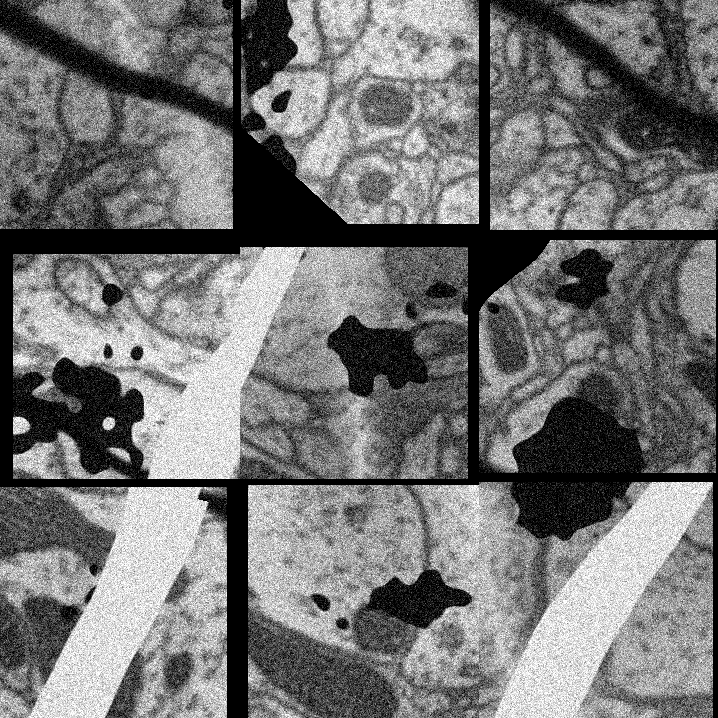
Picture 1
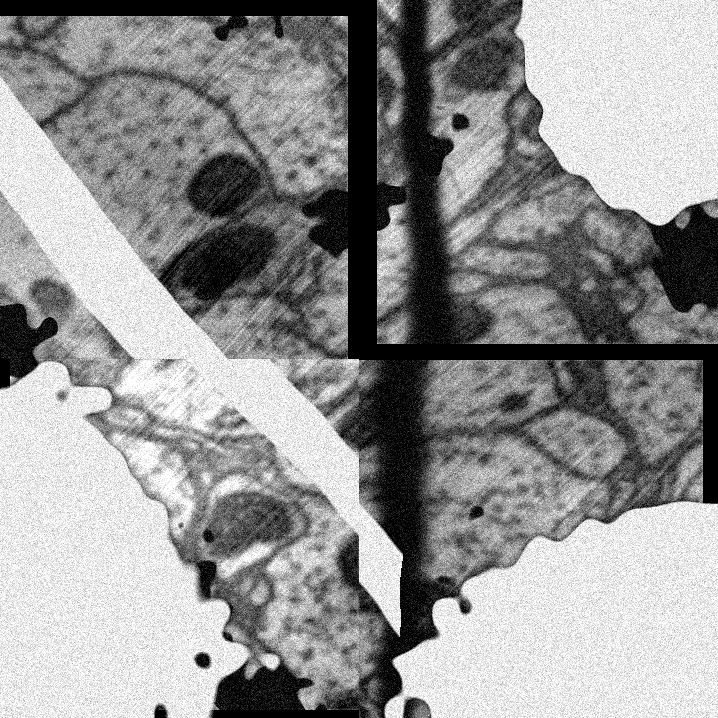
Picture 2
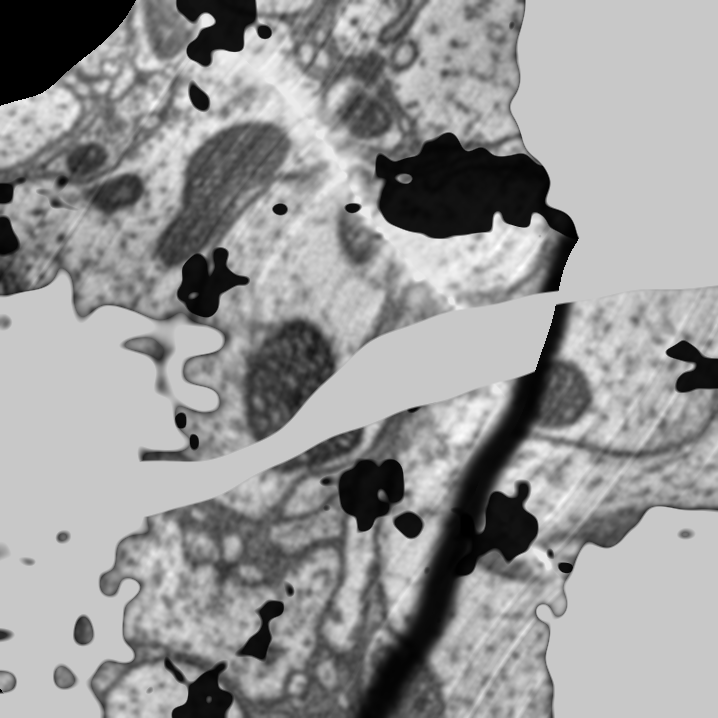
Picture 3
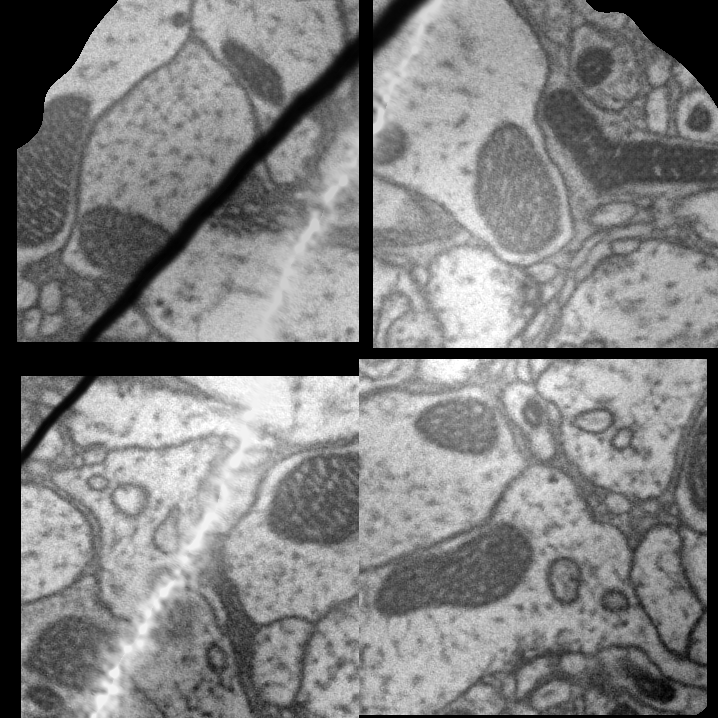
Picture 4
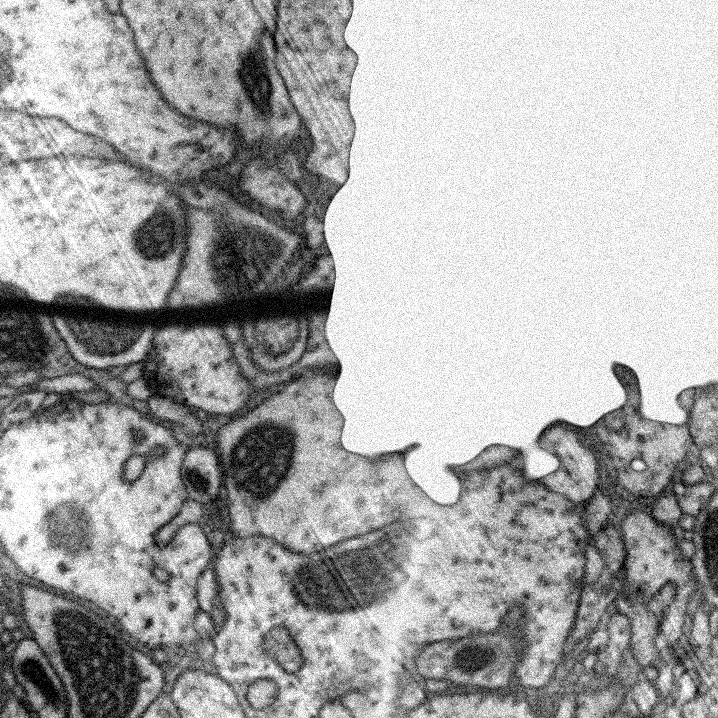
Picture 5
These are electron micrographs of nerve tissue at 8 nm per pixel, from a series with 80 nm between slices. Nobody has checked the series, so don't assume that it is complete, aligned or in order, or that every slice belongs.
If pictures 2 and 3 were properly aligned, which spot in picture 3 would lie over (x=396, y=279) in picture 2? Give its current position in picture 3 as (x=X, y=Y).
(x=470, y=418)

